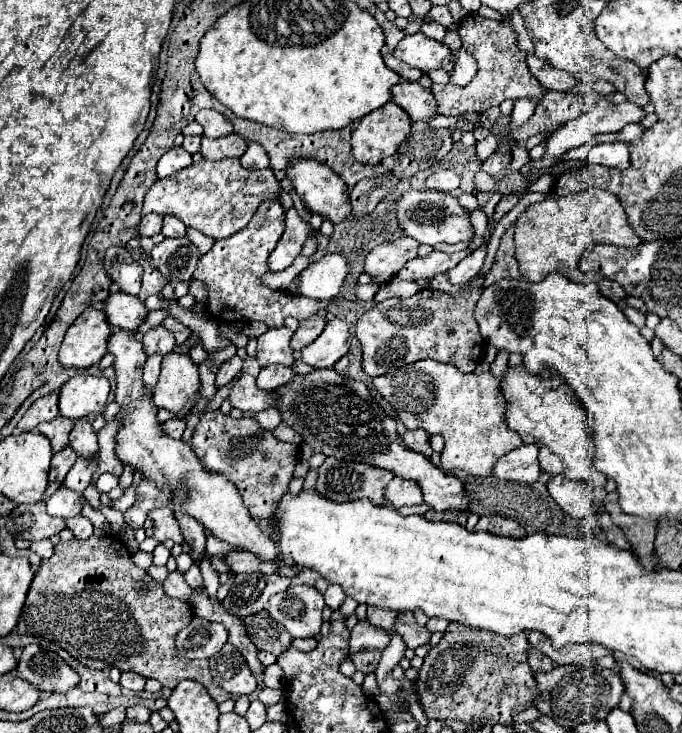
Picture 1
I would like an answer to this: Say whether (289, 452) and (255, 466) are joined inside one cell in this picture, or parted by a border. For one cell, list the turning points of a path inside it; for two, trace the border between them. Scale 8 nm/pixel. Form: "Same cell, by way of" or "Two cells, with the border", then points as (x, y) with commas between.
Same cell, by way of (273, 461)

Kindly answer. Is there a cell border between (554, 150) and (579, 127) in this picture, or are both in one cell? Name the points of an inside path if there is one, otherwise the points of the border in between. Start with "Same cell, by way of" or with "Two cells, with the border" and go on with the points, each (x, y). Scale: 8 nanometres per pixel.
Same cell, by way of (568, 141)

